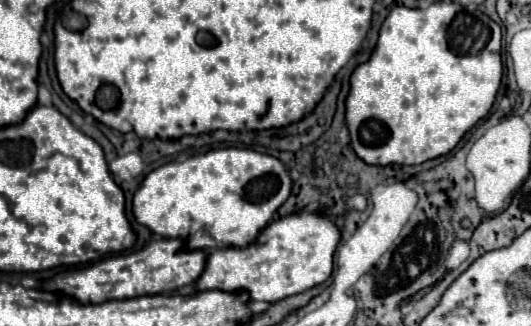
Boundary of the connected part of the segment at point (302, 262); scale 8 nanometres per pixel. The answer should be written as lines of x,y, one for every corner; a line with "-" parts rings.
292,213
272,221
258,239
244,249
224,247
208,255
206,269
196,281
198,291
250,291
252,301
276,303
324,283
334,269
334,251
340,243
340,227
326,213

